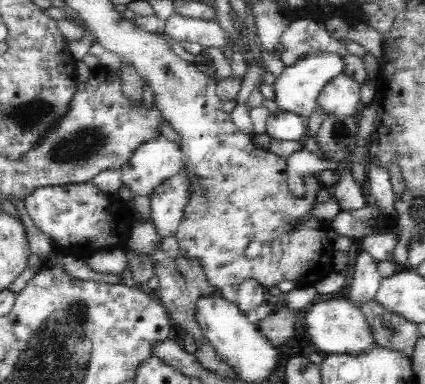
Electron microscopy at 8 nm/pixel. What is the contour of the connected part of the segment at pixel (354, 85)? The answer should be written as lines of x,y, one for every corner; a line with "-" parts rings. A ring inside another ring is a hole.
343,74
334,77
318,95
317,103
324,111
340,115
358,116
362,110
360,103
360,83

